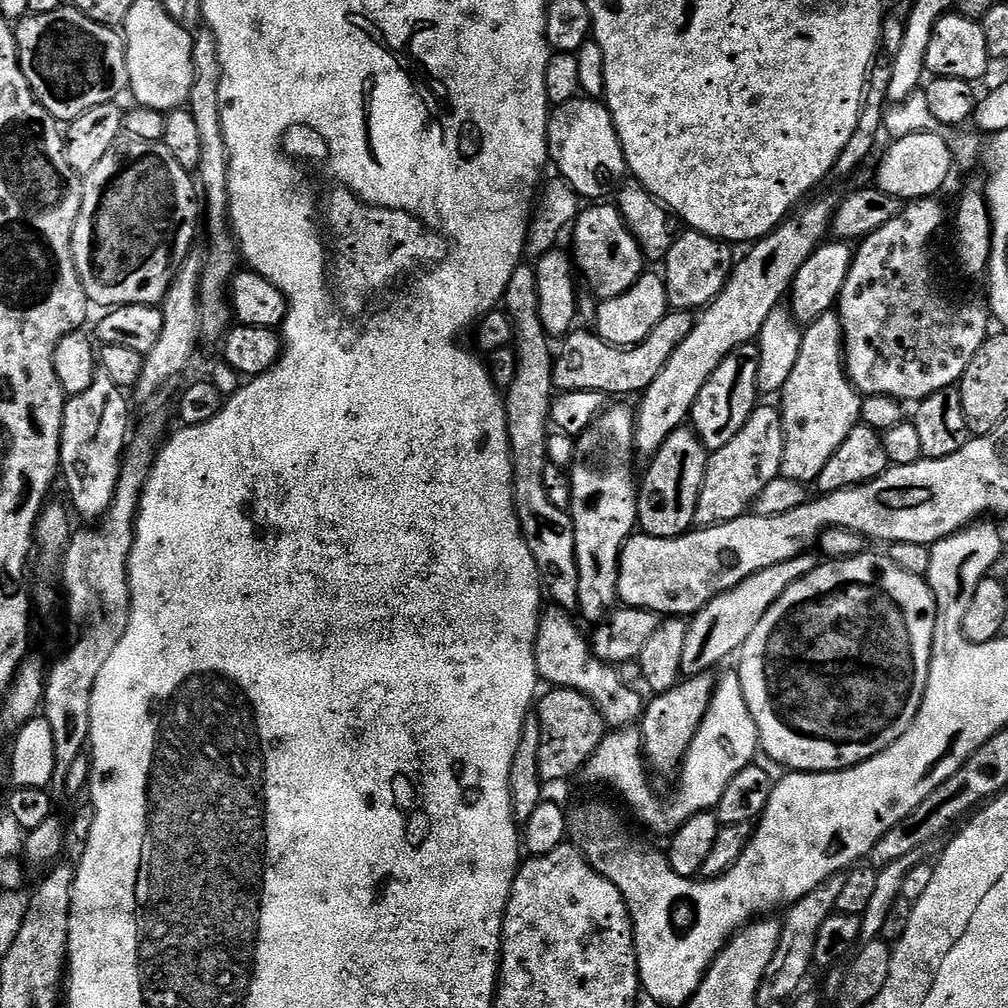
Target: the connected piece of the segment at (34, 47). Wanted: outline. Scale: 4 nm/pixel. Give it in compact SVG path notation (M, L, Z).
M65 6L58 10L50 10L50 14L37 16L29 14L15 25L14 31L22 74L26 74L26 82L30 82L38 103L54 119L71 122L98 106L119 101L119 96L125 95L128 87L128 71L124 38L115 27L86 18L86 14L82 14L75 6Z

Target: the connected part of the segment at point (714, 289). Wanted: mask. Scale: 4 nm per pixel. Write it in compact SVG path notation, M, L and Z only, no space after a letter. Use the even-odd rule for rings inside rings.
M684 230L670 246L670 254L662 261L662 275L669 305L676 310L703 310L722 294L732 274L733 249L723 240L715 240L701 232Z

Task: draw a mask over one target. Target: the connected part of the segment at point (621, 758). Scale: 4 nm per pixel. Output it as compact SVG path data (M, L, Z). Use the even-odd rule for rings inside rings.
M732 670L724 677L716 680L716 691L712 694L712 701L694 734L694 738L688 746L688 752L685 753L678 773L680 785L676 788L676 793L669 800L659 800L652 796L648 800L648 776L646 771L646 761L639 751L624 752L624 735L620 730L612 730L605 735L604 741L594 750L594 754L588 760L586 773L596 784L605 784L608 788L613 788L622 799L628 803L628 808L640 820L645 820L656 832L668 832L675 834L681 826L692 816L697 816L699 812L713 811L722 798L723 791L730 783L730 778L738 774L747 764L753 763L757 759L758 749L760 748L760 731L750 714L750 706L746 706L746 698L742 694L742 682L740 681L739 671Z

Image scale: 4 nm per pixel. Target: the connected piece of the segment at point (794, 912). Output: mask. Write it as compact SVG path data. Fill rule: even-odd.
M830 879L787 909L788 917L783 917L782 920L778 950L774 950L774 958L770 958L770 966L766 966L766 974L760 983L759 999L764 1004L787 1001L801 991L800 983L803 982L808 967L812 968L814 964L815 940L819 928L833 914L837 900L838 884L835 879Z

